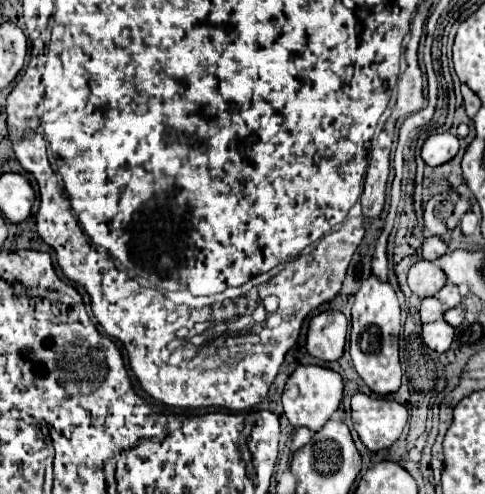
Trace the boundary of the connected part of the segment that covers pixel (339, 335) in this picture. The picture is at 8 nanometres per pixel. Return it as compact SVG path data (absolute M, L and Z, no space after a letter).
M339 310L319 312L311 318L307 330L307 350L323 362L341 358L347 336L347 318Z

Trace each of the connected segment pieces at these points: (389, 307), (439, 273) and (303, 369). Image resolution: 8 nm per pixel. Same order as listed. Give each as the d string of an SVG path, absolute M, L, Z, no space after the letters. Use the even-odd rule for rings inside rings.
M377 276L363 280L355 294L351 310L351 360L357 374L375 394L391 394L401 386L401 364L399 364L399 332L401 332L401 308L397 294L389 282L381 282Z
M419 260L417 264L411 266L409 276L407 276L409 288L413 294L425 298L425 296L435 296L447 282L443 270L435 266L435 262L429 260Z
M297 366L289 376L283 392L283 410L293 426L307 426L311 430L321 430L331 414L339 408L343 396L341 374L325 366Z

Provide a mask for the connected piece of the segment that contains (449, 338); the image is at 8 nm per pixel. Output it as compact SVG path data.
M437 320L433 324L423 326L421 338L431 350L445 352L445 350L449 350L449 346L453 342L453 334L455 334L453 326L449 326L445 320Z

